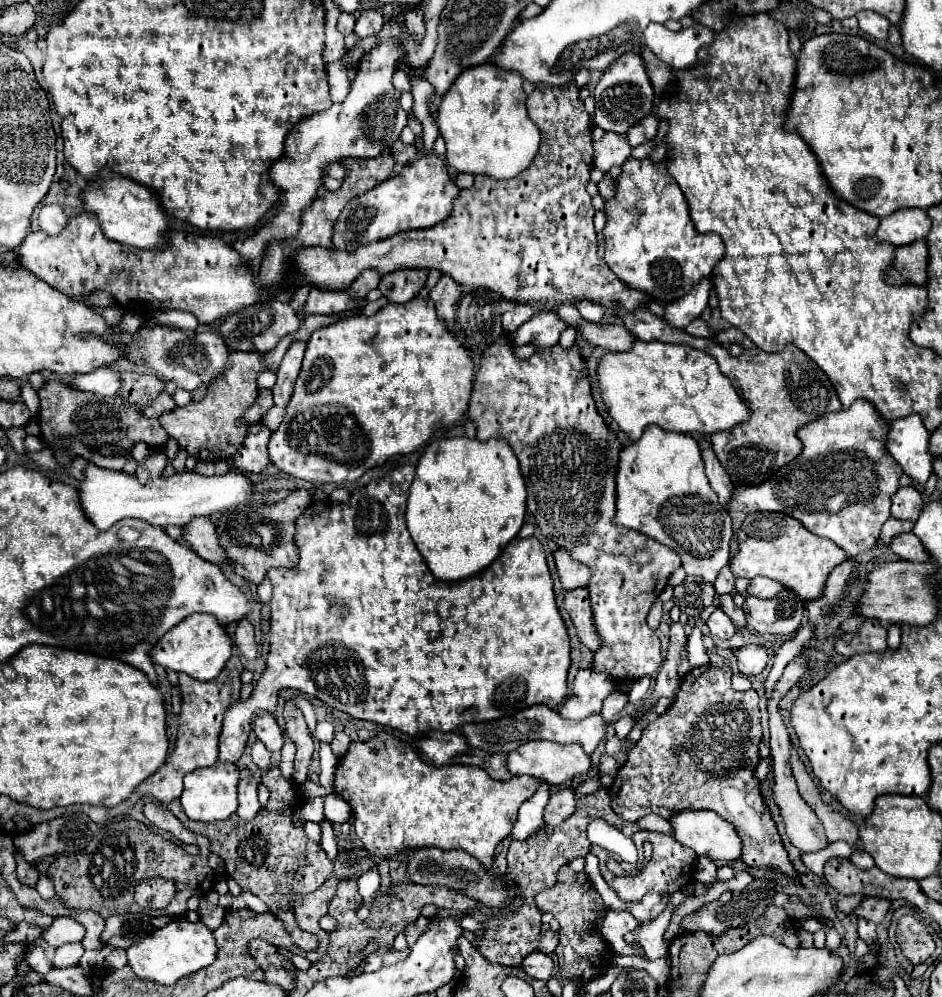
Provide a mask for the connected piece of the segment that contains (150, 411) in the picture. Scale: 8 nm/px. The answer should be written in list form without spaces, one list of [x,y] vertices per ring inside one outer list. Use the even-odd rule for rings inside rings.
[[[161,393],[143,413],[147,415],[147,417],[155,417],[155,419],[159,419],[163,413],[169,413],[169,411],[173,411],[177,405],[175,405],[175,401],[173,401],[173,397],[169,395],[169,393]]]

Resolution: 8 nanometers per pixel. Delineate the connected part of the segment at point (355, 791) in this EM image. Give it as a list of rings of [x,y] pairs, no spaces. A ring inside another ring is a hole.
[[[381,731],[369,741],[357,741],[349,745],[349,751],[339,759],[333,791],[351,805],[355,833],[371,855],[391,859],[393,853],[403,855],[423,847],[439,847],[443,851],[461,849],[473,855],[481,867],[489,869],[493,865],[497,843],[511,833],[511,827],[517,821],[519,805],[527,801],[541,783],[541,779],[529,775],[521,775],[511,781],[493,781],[481,767],[469,765],[437,767],[423,761],[421,753],[401,737]]]

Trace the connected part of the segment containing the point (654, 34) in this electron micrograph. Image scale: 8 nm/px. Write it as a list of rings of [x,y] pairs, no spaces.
[[[653,23],[645,29],[645,45],[657,55],[659,61],[671,65],[675,71],[685,71],[685,69],[697,67],[701,63],[699,55],[697,55],[699,49],[705,45],[711,45],[713,39],[715,39],[715,31],[705,25],[691,25],[681,31],[669,31],[665,25],[657,27],[657,23]]]

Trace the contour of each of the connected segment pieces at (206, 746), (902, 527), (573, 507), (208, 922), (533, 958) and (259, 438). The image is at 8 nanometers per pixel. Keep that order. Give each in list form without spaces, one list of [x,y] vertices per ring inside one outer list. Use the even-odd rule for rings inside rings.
[[[231,657],[223,671],[213,679],[213,681],[197,681],[185,673],[179,673],[179,689],[181,689],[181,721],[179,721],[179,733],[177,733],[177,745],[169,753],[165,765],[151,775],[145,783],[141,783],[130,797],[119,805],[109,808],[109,817],[125,814],[127,804],[139,800],[146,794],[155,797],[159,803],[167,805],[173,799],[181,797],[183,791],[183,777],[203,765],[213,765],[217,763],[217,739],[221,731],[221,719],[223,713],[227,711],[229,705],[233,705],[239,699],[239,689],[241,689],[241,673],[243,665],[239,657]]]
[[[891,517],[891,519],[883,525],[883,529],[881,529],[881,535],[879,535],[879,539],[877,539],[877,545],[889,547],[891,541],[893,541],[897,535],[901,535],[901,533],[905,533],[905,531],[911,531],[911,529],[913,529],[913,525],[911,525],[909,521]]]
[[[501,333],[481,359],[471,393],[469,417],[477,423],[479,441],[505,439],[517,455],[527,489],[527,511],[535,517],[541,533],[567,549],[575,561],[591,567],[593,575],[587,589],[593,607],[593,621],[603,639],[603,647],[595,653],[593,669],[613,675],[615,681],[635,681],[645,675],[653,675],[663,661],[661,641],[645,619],[653,601],[665,589],[669,575],[681,565],[681,557],[659,541],[613,523],[617,501],[615,477],[623,445],[595,405],[587,361],[581,355],[581,347],[575,343],[565,349],[557,343],[527,359],[519,359],[513,351],[511,335]]]
[[[215,906],[212,913],[208,916],[204,915],[200,910],[198,910],[198,913],[200,914],[200,921],[211,930],[214,930],[221,925],[226,912],[227,909],[223,909],[220,906]]]
[[[539,951],[529,953],[529,955],[523,959],[521,967],[523,967],[525,973],[527,973],[529,977],[533,977],[533,979],[543,979],[543,981],[547,981],[547,979],[553,975],[553,959],[551,959],[551,955],[547,955],[547,953],[539,953]]]
[[[253,423],[249,427],[245,443],[237,449],[237,455],[233,455],[233,465],[249,473],[263,473],[265,467],[271,463],[267,453],[271,435],[273,431],[267,429],[263,423]]]

